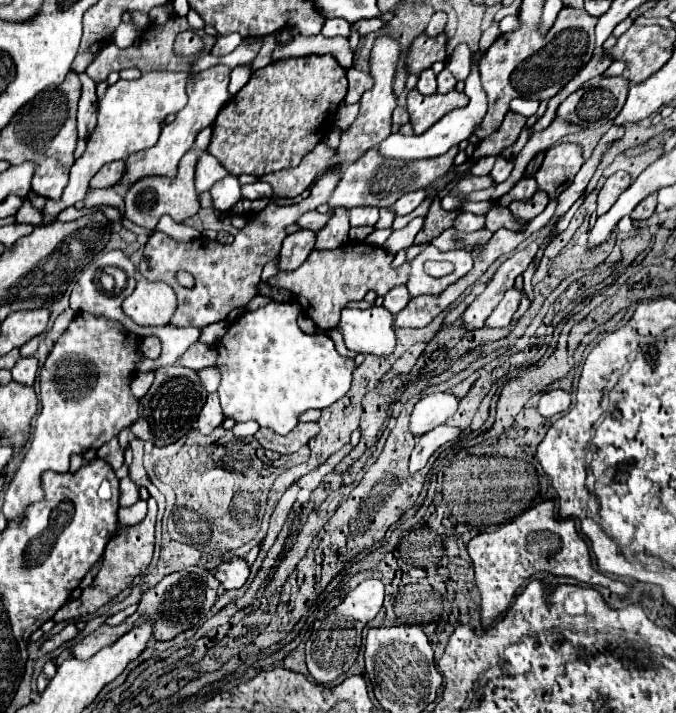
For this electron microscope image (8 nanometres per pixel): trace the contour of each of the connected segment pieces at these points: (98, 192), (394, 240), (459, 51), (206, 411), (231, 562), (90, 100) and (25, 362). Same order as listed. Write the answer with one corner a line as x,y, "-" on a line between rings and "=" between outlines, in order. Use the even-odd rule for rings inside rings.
110,187
110,189
90,189
84,197
84,207
92,209
98,205
112,205
118,207
120,213
124,213
124,199
=
424,217
412,219
406,227
392,231
392,235
390,235
390,237
386,239
386,243
384,243
384,249
390,251
390,253
398,253
398,251
410,247
412,241
414,241
414,237
416,237
416,233
418,233
422,227
424,227
=
458,45
454,49
454,53
446,59
446,67
452,71
452,75
458,81
466,81
468,73
470,73
470,61
472,61
472,53
466,45
=
210,393
208,399
206,399
206,405
202,407
202,411
198,415
198,429
204,435
208,435
212,429
216,429
218,425
222,425
222,421
224,421
224,415
222,415
222,409
220,409
218,395
=
230,557
222,561
216,571
216,579
222,583
224,589
240,589
250,575
250,565
244,557
=
86,73
78,74
82,83
80,107
78,107
78,137
88,139
98,123
96,83
=
20,357
12,369
12,377
18,383
34,385
36,371
38,371
38,357

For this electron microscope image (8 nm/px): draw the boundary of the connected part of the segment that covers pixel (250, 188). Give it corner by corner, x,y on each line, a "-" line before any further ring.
256,181
256,183
244,185
242,193
248,199
278,199
278,195
274,193
274,189
270,189
270,185
264,183
264,181

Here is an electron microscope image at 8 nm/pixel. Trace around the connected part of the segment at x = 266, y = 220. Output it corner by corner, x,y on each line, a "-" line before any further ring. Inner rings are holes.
340,173
324,175
312,187
310,195
300,203
276,205
270,201
262,211
254,213
246,221
244,229
240,229
236,233
234,241
228,245
222,245
218,241
210,241
206,237
194,239
188,243
178,243
172,237
168,237
166,233
156,231
144,247
144,255
140,261
140,275
146,277
148,281
164,281
178,293
178,309
172,317
172,325
176,325
176,327
206,327
210,323
224,321
232,309
248,305
248,301
258,295
262,267
268,261
276,259
278,249
280,249
284,237
288,235
286,227
294,225
300,215
326,203
334,191
338,179
340,179
-
178,271
188,271
194,277
192,289
178,285
178,281
176,281

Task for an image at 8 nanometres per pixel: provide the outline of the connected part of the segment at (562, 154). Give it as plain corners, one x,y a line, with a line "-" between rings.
556,143
546,151
544,163
536,173
538,189
546,191
550,197
558,197
580,171
584,159
580,145
576,143

